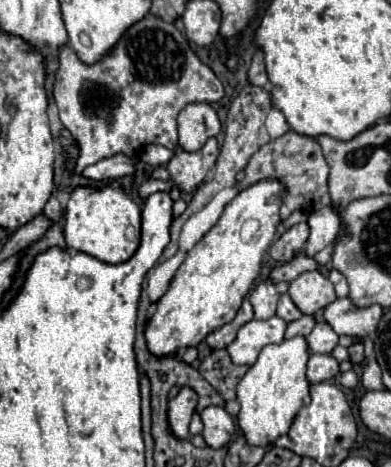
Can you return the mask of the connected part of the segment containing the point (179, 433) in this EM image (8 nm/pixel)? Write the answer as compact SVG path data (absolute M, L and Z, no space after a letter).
M181 388L181 392L167 404L167 422L171 434L179 440L189 438L189 422L197 406L197 394L191 388Z

